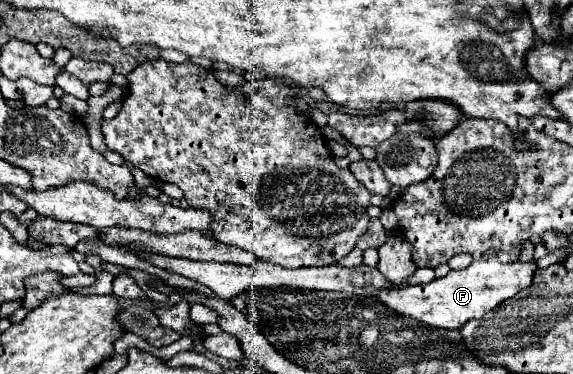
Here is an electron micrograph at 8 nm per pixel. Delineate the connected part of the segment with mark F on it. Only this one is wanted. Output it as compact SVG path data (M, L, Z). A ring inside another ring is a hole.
M486 252L478 262L472 262L464 270L450 270L448 276L436 278L424 286L400 286L394 290L384 290L378 294L378 300L388 304L388 308L412 316L434 328L460 330L468 320L482 318L488 310L494 310L508 298L516 296L520 290L532 284L536 272L536 260L528 262L500 262L494 252Z

